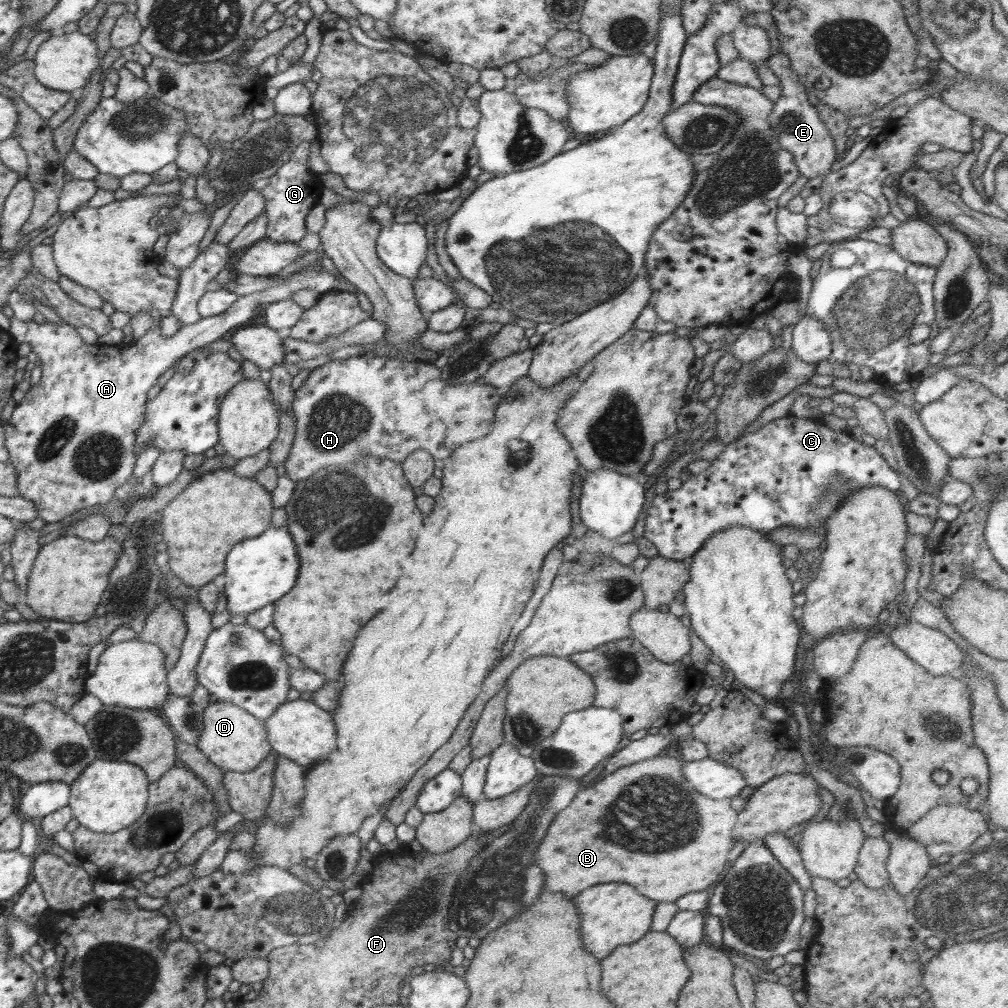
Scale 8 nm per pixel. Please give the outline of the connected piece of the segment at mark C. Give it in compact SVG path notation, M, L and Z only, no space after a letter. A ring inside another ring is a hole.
M792 414L786 417L778 418L764 424L760 429L752 433L746 433L743 437L736 441L728 443L724 450L711 461L711 466L702 472L691 474L689 478L682 483L681 488L677 490L669 490L663 494L656 494L652 500L652 505L646 510L644 536L656 546L658 556L670 560L688 560L691 556L699 551L703 544L715 534L715 532L723 531L728 527L740 525L741 527L751 528L761 533L768 533L779 526L795 526L796 528L808 528L809 532L816 534L826 534L825 520L832 514L839 504L854 491L862 487L884 487L893 493L900 488L900 476L898 471L894 471L890 465L873 446L866 445L858 440L852 439L850 434L845 430L834 431L828 427L823 421L814 418L798 418Z

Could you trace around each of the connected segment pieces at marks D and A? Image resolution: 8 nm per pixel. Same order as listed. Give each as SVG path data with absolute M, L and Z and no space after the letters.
M223 701L208 704L204 708L202 719L204 719L204 730L200 732L197 748L223 771L250 772L273 751L268 743L265 722L234 704Z
M304 268L292 273L289 277L285 278L283 283L280 283L279 285L261 290L260 292L239 296L237 301L230 308L227 308L226 311L222 312L222 314L209 316L208 318L201 318L198 322L194 322L194 324L182 325L178 334L172 336L172 338L164 338L164 336L160 334L161 318L153 318L152 328L150 328L150 330L142 336L142 339L128 345L121 343L118 346L108 346L108 344L100 343L85 344L80 334L78 334L77 328L68 324L58 324L58 322L55 324L53 321L48 320L45 321L44 324L39 324L36 321L21 321L16 317L10 318L11 324L9 332L13 337L13 340L17 345L23 343L30 344L32 347L31 351L36 352L38 356L38 361L40 362L39 367L43 369L43 377L40 378L40 382L38 384L31 385L30 390L27 392L27 396L24 396L24 398L22 398L22 400L14 407L11 419L3 422L5 445L9 454L9 463L16 469L16 473L18 473L17 489L19 490L19 496L25 498L26 500L33 500L36 505L36 510L38 511L38 518L41 518L48 523L60 522L69 515L74 514L76 511L82 510L82 508L94 506L94 504L107 503L112 497L114 497L116 489L132 477L135 460L137 459L135 454L135 440L138 429L144 422L145 404L148 402L148 390L157 384L157 379L160 378L160 375L164 374L165 370L172 367L180 358L182 358L185 354L188 354L191 350L210 345L211 343L222 339L226 332L231 330L234 332L236 329L239 329L246 319L250 319L254 316L254 312L256 312L255 308L259 305L269 305L290 299L294 292L298 292L299 290L302 290L302 288L316 290L316 292L322 294L326 291L332 290L357 291L356 286L354 286L354 284L350 284L344 276L331 274L328 270L326 270L326 268Z

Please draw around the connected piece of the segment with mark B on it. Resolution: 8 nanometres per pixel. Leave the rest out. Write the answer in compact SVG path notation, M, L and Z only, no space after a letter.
M666 753L660 754L646 760L635 762L634 764L629 764L628 766L617 768L612 774L607 774L602 780L595 780L591 786L580 788L573 798L572 803L556 814L552 824L550 824L548 834L544 836L544 840L542 840L542 844L540 844L538 852L536 852L538 866L548 876L546 878L548 890L550 892L562 892L568 898L572 898L578 892L582 892L584 888L590 888L592 884L600 884L600 882L626 882L626 884L633 886L636 892L640 892L642 896L657 903L675 903L684 894L688 894L689 892L702 892L703 890L711 889L718 883L720 878L728 870L729 852L737 844L737 840L734 839L735 836L732 834L732 829L737 819L737 812L731 808L730 799L710 800L707 796L701 795L692 786L692 783L686 780L682 772L682 765L683 762L680 759L668 756Z

